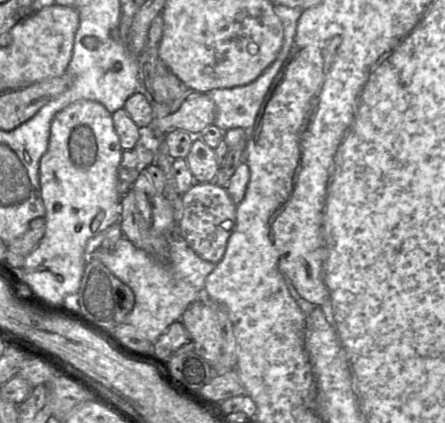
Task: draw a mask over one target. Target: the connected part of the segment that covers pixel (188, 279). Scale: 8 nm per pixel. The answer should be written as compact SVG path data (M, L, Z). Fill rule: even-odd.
M123 236L112 252L100 246L89 256L89 259L99 259L113 275L132 289L134 306L124 323L134 326L152 344L172 323L181 321L190 304L205 296L206 277L216 266L200 258L181 236L170 236L169 249L168 264L159 264Z

